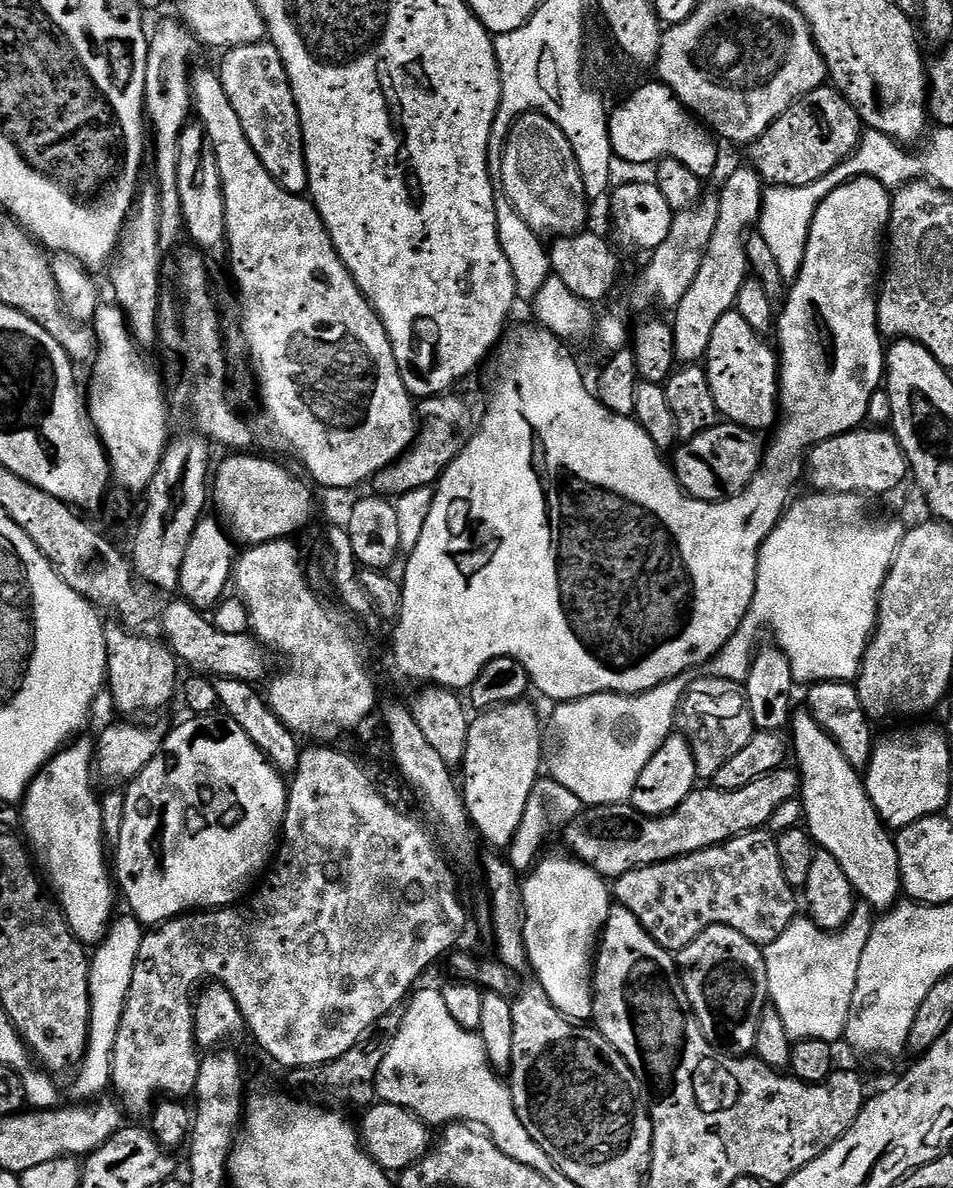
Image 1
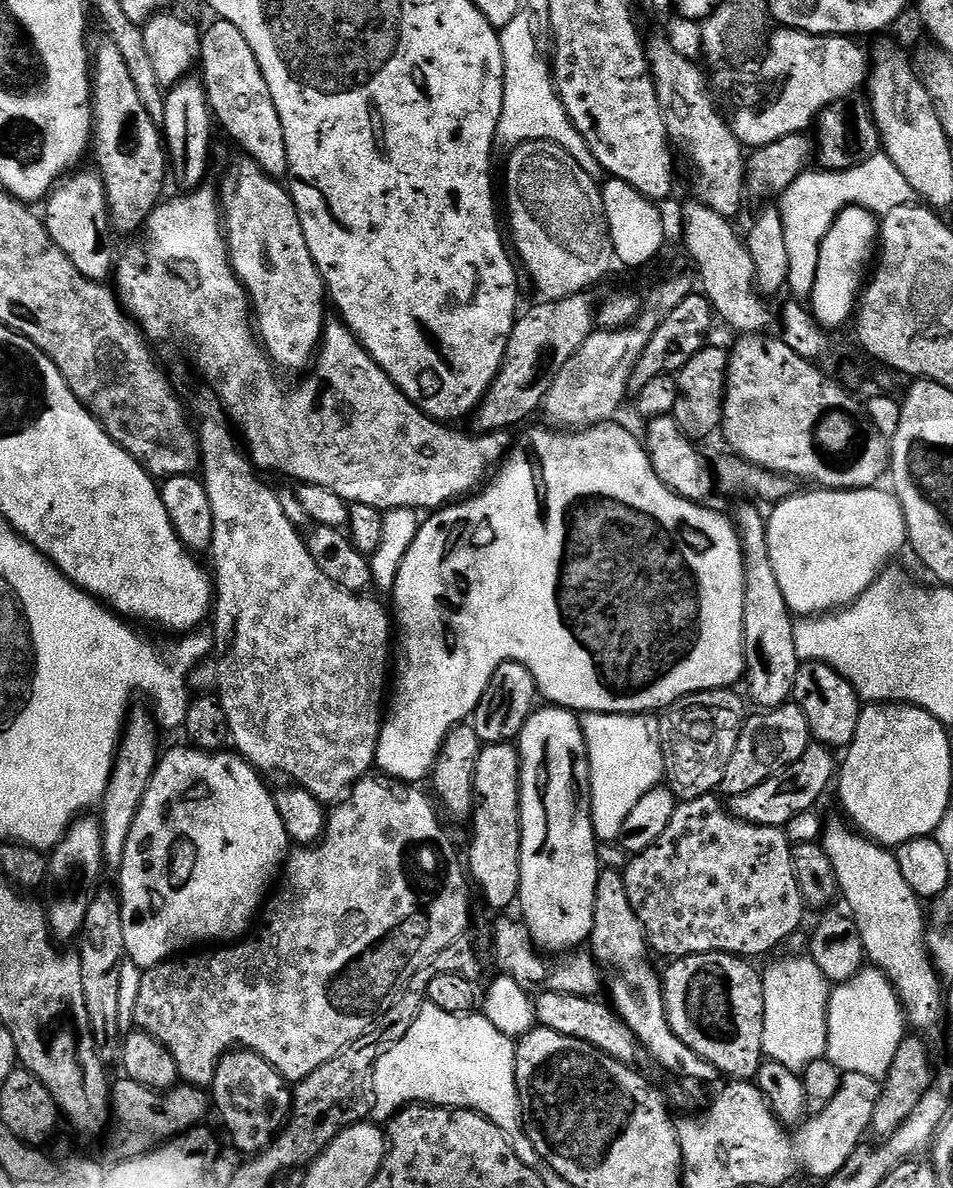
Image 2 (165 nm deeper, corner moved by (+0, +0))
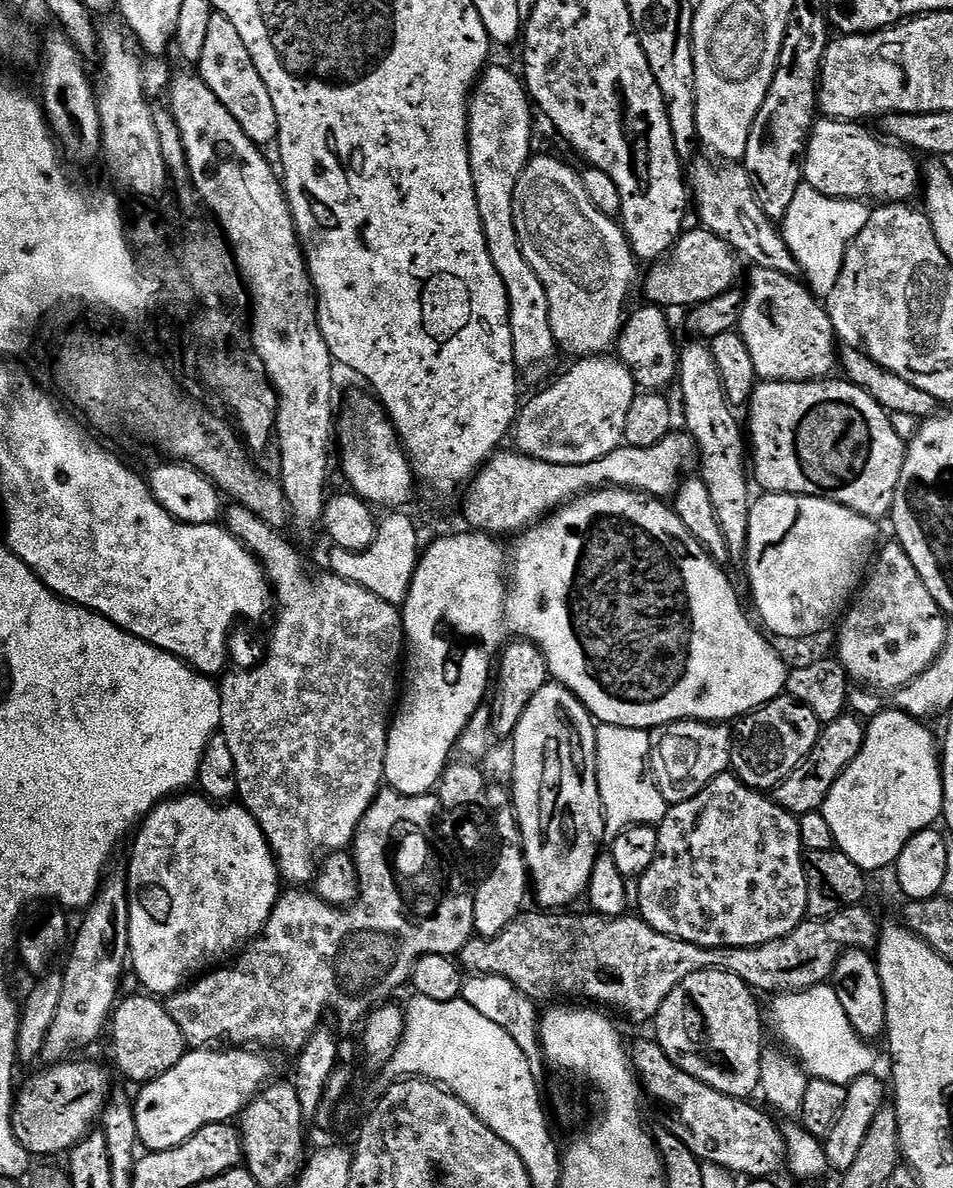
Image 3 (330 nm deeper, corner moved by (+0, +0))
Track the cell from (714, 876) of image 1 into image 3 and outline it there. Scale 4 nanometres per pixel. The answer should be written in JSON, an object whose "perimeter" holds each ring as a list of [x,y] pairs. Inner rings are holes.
{"perimeter":[[[731,771],[723,772],[718,778],[714,778],[707,786],[704,787],[698,794],[694,794],[694,798],[690,798],[681,804],[673,804],[668,809],[668,813],[664,815],[664,820],[658,826],[658,854],[654,854],[654,862],[650,862],[650,870],[646,870],[638,878],[637,886],[634,888],[634,904],[638,909],[640,919],[646,921],[650,926],[654,926],[654,930],[658,930],[658,934],[670,934],[670,938],[678,938],[682,942],[694,942],[694,946],[699,948],[753,948],[754,946],[762,946],[766,942],[774,942],[774,938],[782,938],[786,934],[790,934],[790,930],[794,930],[808,916],[808,887],[806,886],[806,853],[802,842],[800,841],[800,822],[797,817],[780,804],[776,803],[771,795],[765,794],[763,791],[746,787],[740,779]]]}

